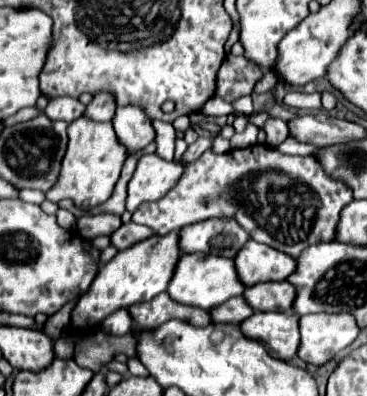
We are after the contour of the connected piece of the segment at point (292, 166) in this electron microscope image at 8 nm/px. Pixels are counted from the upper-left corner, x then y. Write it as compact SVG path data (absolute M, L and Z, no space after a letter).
M255 144L227 154L207 150L185 168L179 184L165 198L143 204L133 214L133 222L147 224L155 234L169 234L207 218L237 218L237 212L243 210L243 228L255 242L297 258L311 244L335 240L339 212L351 200L351 188L341 180L327 178L315 158L289 156L267 144Z

